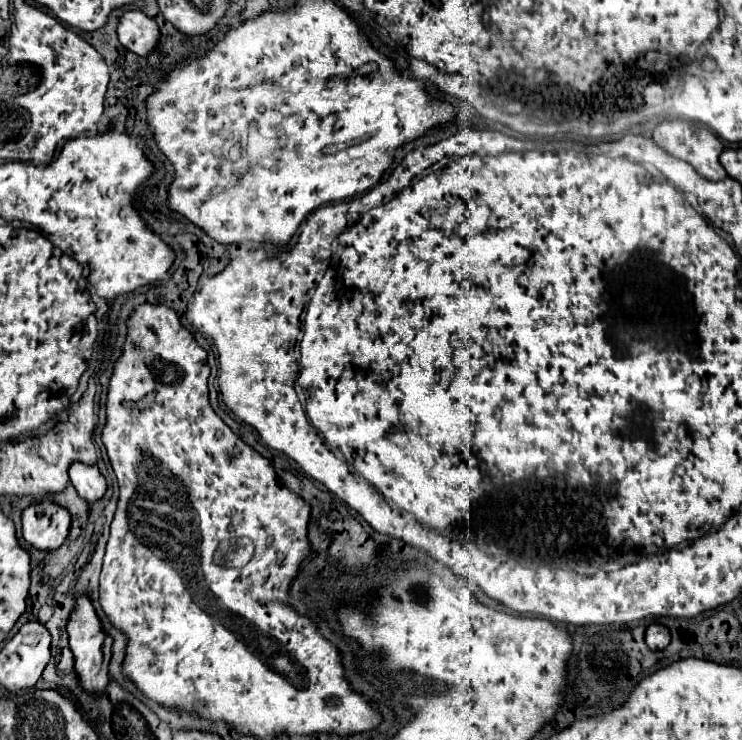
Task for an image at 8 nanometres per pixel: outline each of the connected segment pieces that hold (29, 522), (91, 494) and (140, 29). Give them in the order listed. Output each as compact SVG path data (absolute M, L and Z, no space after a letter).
M39 501L23 509L23 537L37 549L59 547L69 533L71 515L53 501Z
M71 463L69 467L69 479L71 485L77 489L77 493L87 501L99 501L107 489L105 477L99 473L97 465L85 465L85 463Z
M133 9L125 11L119 17L117 25L117 39L119 43L135 55L145 57L151 53L159 43L159 27L153 19L149 19L143 11Z

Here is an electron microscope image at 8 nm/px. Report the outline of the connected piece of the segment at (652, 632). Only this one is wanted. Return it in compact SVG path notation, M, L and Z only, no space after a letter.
M651 623L651 625L647 627L645 641L647 641L647 645L649 645L651 649L661 651L661 649L665 649L665 647L669 645L669 629L663 627L663 625L659 625L659 623Z

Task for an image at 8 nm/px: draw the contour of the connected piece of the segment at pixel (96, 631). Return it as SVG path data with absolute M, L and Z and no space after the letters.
M79 595L79 599L75 601L75 607L73 607L73 611L69 615L69 621L67 621L67 633L69 633L69 647L75 655L75 671L79 675L81 685L89 693L101 695L103 689L109 683L107 665L109 665L109 659L111 659L113 637L105 635L105 631L101 629L101 621L99 621L99 617L95 613L95 607L93 607L93 603L87 595Z

